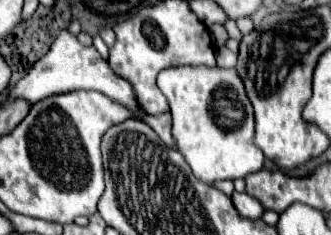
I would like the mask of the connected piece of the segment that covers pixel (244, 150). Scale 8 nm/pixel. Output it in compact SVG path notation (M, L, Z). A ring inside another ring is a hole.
M167 68L159 74L157 84L171 106L173 136L177 140L177 148L199 180L207 184L213 184L217 180L235 180L263 168L265 154L255 146L253 140L253 106L235 68Z

